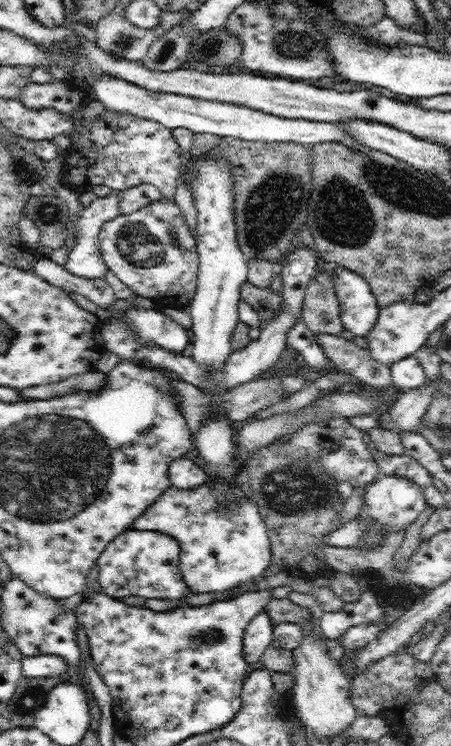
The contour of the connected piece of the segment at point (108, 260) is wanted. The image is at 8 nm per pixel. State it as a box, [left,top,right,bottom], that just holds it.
[98,198,199,312]

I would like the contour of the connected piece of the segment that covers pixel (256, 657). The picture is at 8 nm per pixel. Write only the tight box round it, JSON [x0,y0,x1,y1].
[244,612,273,664]

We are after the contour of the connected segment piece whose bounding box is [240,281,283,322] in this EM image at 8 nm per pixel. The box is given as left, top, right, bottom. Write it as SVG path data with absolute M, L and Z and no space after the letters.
M248 281L240 286L240 296L241 300L247 302L260 315L261 322L275 317L280 312L283 303L281 293L274 293L270 287L260 288Z

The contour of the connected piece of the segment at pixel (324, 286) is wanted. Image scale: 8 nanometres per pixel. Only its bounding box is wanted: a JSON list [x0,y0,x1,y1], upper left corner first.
[302,272,344,335]

